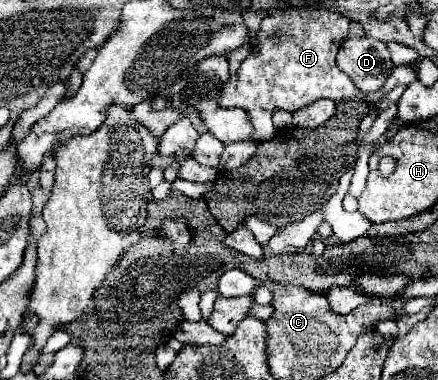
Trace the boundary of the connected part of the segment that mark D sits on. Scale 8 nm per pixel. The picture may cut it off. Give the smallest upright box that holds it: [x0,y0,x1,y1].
[337,37,393,95]

